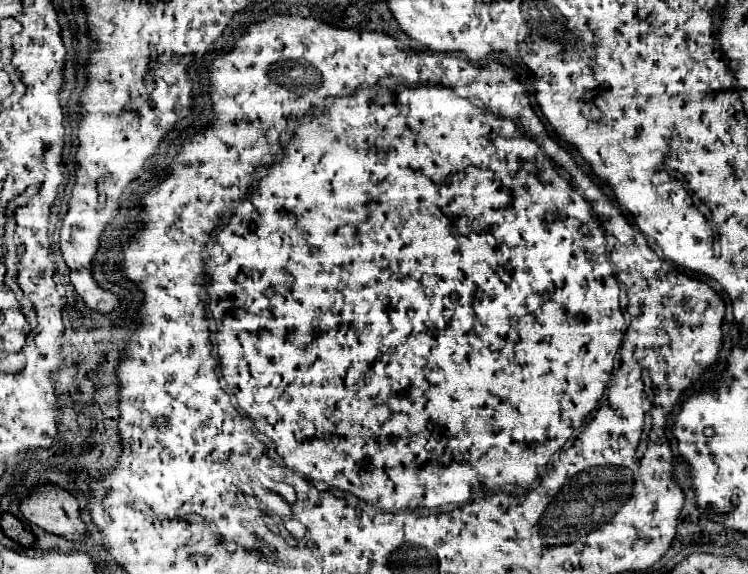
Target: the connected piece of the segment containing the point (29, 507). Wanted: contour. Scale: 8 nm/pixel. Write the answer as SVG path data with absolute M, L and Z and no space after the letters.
M41 486L33 490L31 496L21 502L21 514L39 528L71 542L89 536L81 520L77 498L57 486Z

